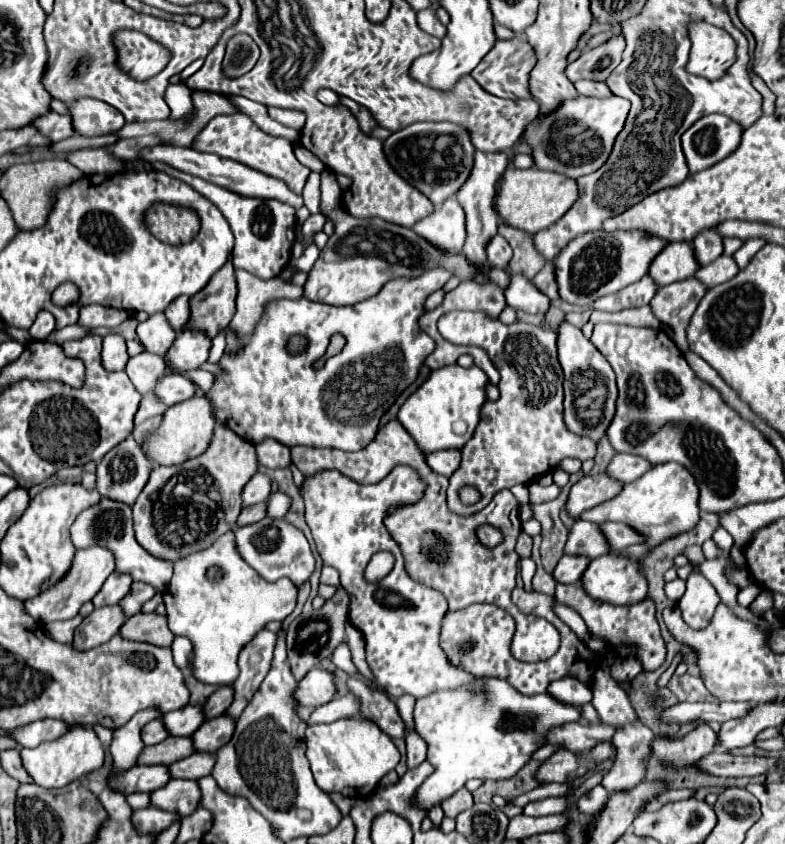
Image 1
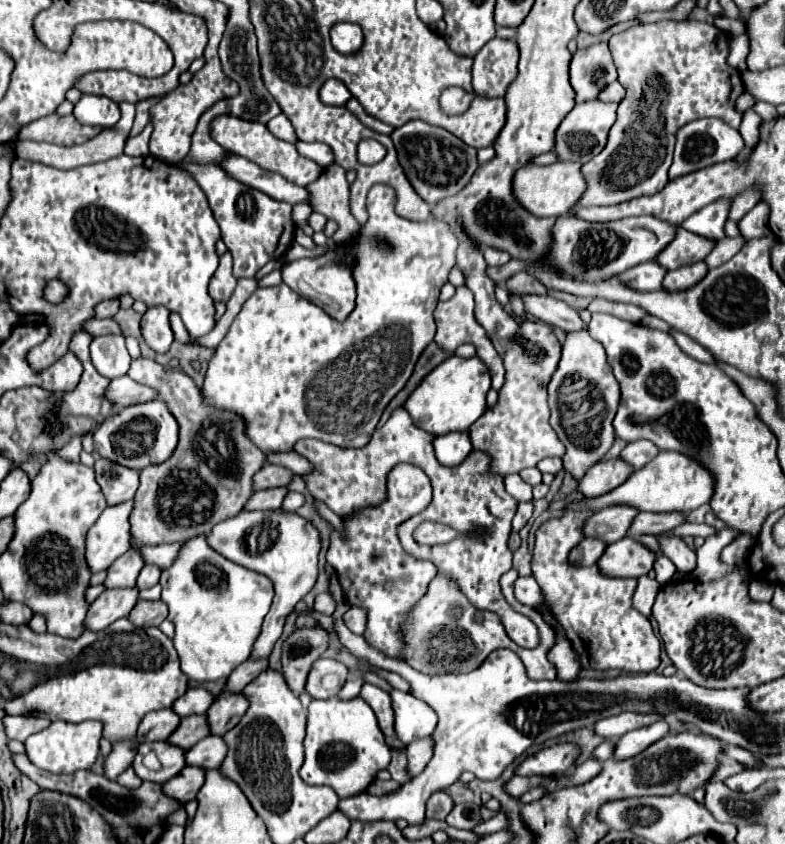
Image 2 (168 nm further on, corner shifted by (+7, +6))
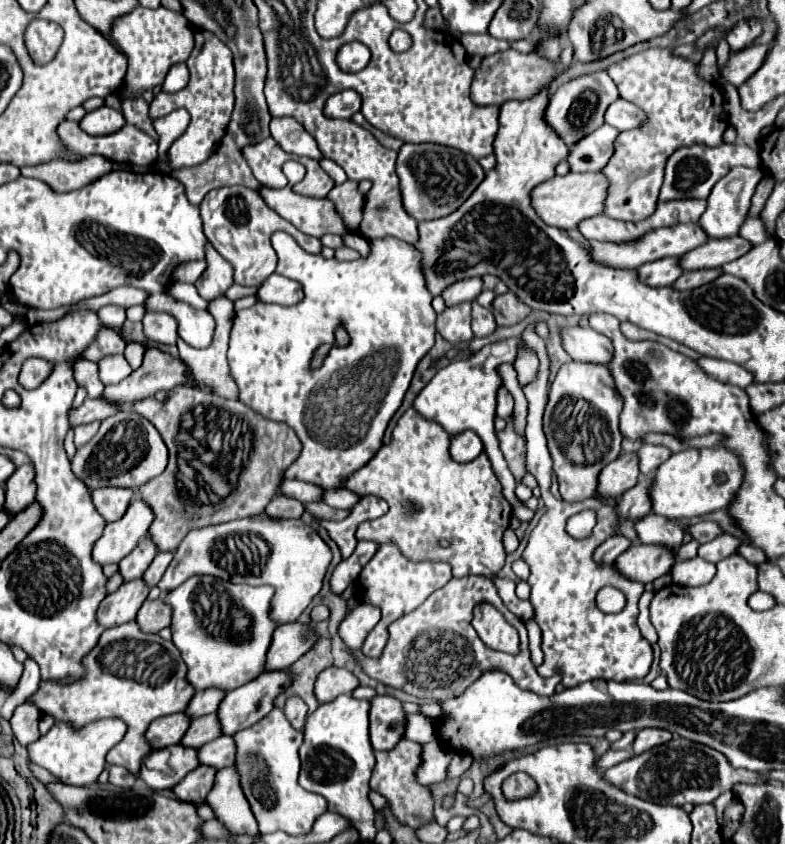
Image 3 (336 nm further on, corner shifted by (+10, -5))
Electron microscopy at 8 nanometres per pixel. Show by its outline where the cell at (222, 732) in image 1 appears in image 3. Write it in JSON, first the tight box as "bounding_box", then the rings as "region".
{"bounding_box":[218,670,294,734],"region":[[[274,670],[274,672],[264,672],[262,676],[258,676],[256,680],[252,680],[250,684],[244,684],[242,688],[230,690],[226,694],[226,698],[220,704],[218,716],[220,716],[220,724],[222,724],[222,732],[224,734],[236,734],[244,728],[250,728],[252,724],[256,724],[258,720],[262,720],[272,708],[274,708],[274,700],[294,682],[294,672],[292,670]]]}

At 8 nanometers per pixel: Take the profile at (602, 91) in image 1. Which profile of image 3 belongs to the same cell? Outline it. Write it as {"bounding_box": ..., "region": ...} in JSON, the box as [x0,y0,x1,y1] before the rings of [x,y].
{"bounding_box":[606,98,646,132],"region":[[[622,98],[616,100],[614,104],[610,104],[610,108],[606,110],[606,122],[620,132],[634,130],[634,128],[642,126],[644,120],[646,120],[646,114],[638,106],[630,104]]]}

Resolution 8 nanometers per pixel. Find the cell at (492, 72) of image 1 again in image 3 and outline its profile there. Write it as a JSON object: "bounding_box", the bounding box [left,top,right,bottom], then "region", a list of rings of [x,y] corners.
{"bounding_box":[472,50,568,106],"region":[[[506,50],[506,52],[496,52],[492,56],[486,56],[480,64],[480,68],[474,72],[474,82],[472,82],[472,100],[474,104],[488,106],[488,104],[504,104],[508,100],[528,100],[530,96],[536,96],[542,92],[548,84],[552,84],[560,74],[564,74],[568,66],[556,64],[550,60],[544,60],[540,54],[522,54],[516,50]]]}

